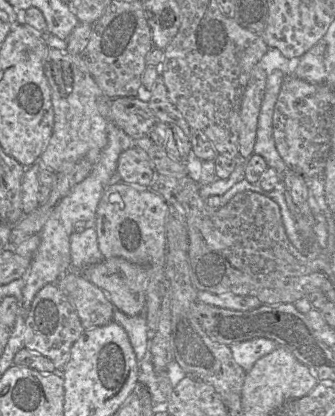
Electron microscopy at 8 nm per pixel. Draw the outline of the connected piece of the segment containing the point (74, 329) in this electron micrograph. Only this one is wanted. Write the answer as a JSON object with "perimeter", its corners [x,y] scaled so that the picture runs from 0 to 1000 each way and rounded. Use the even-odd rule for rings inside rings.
{"perimeter":[[[146,680],[113,700],[90,733],[75,769],[69,829],[93,846],[149,863],[164,892],[188,894],[212,834],[248,796],[239,767],[206,714],[170,680]]]}

